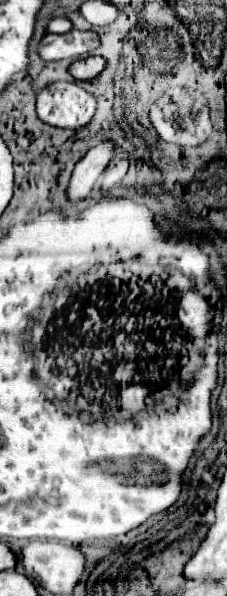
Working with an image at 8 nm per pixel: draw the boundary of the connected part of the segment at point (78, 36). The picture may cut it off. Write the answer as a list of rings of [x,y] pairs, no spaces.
[[[70,30],[66,34],[46,34],[38,44],[38,54],[44,62],[62,58],[80,58],[98,46],[94,32]]]

